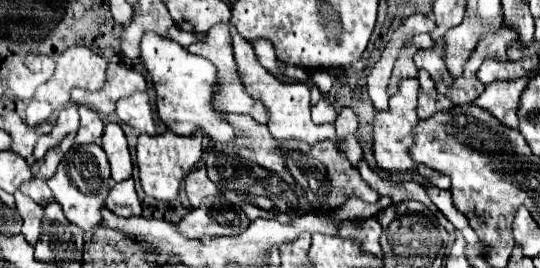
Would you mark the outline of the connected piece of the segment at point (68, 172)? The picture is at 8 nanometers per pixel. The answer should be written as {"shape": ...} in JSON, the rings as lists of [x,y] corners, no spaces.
{"shape":[[[77,145],[59,163],[57,173],[49,179],[49,187],[55,201],[63,207],[65,217],[81,231],[91,231],[95,225],[101,223],[101,209],[105,207],[105,199],[111,189],[109,179],[111,177],[105,151],[99,145]]]}

